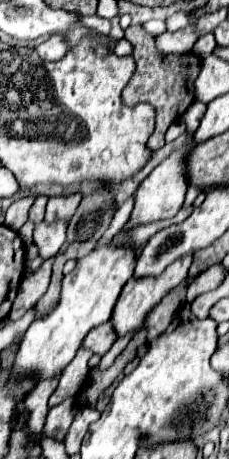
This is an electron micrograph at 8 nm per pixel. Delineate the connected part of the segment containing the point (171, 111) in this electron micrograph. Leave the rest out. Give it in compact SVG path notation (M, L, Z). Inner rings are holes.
M131 25L125 31L125 37L133 43L133 57L137 63L137 71L133 79L123 89L121 97L133 97L133 103L149 103L155 107L155 133L149 139L149 149L157 151L165 145L165 131L169 125L185 113L185 109L193 103L193 83L201 71L201 59L193 53L185 55L161 55L155 49L155 37L145 33L139 25Z

